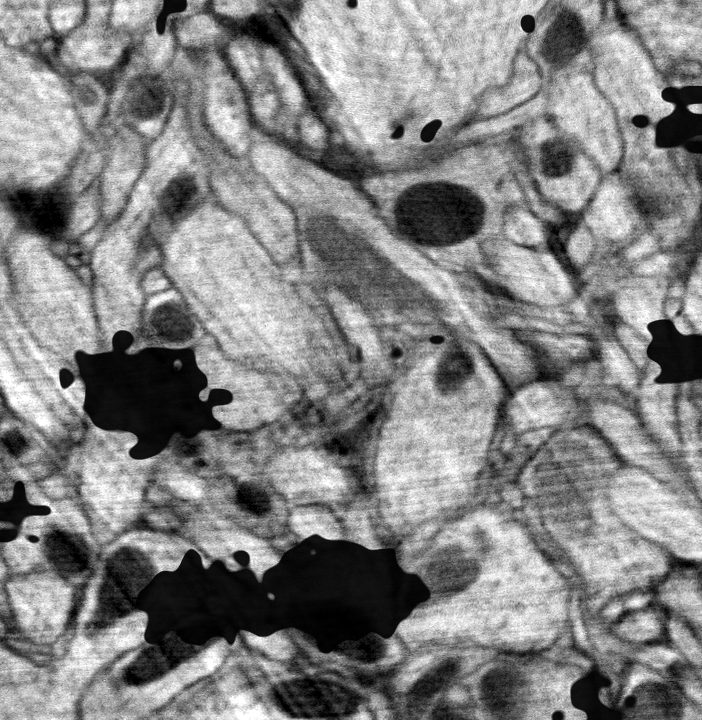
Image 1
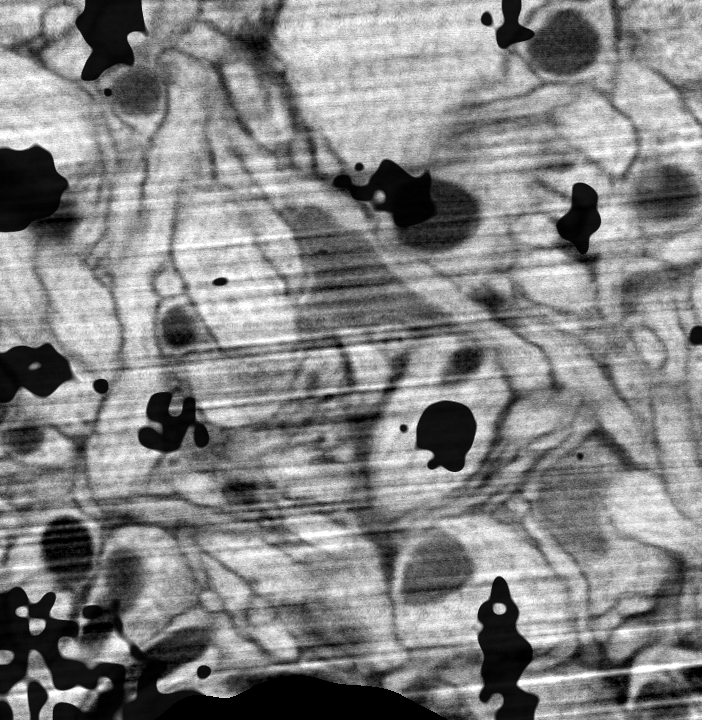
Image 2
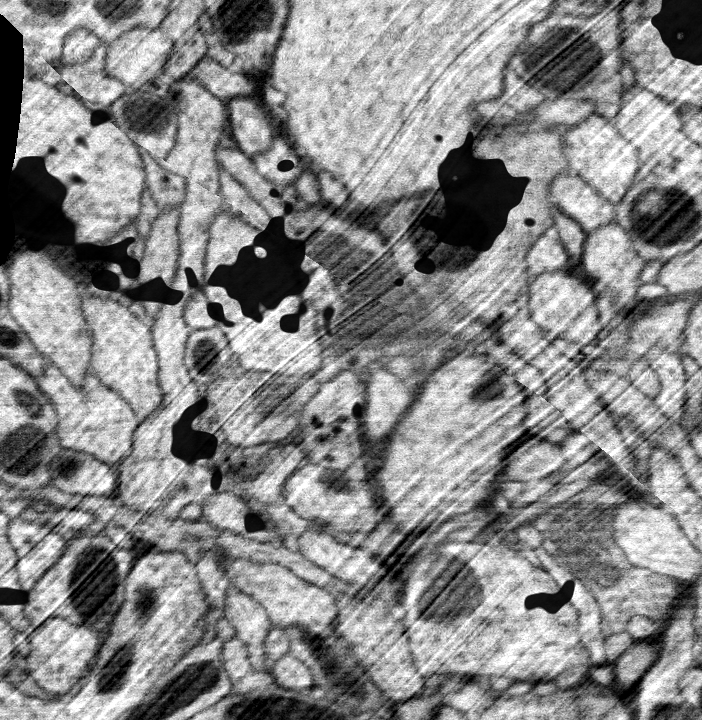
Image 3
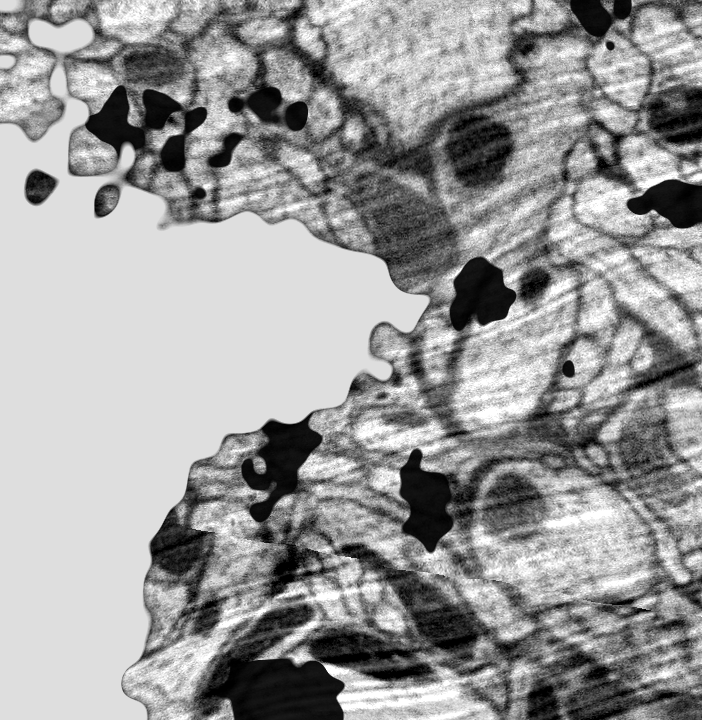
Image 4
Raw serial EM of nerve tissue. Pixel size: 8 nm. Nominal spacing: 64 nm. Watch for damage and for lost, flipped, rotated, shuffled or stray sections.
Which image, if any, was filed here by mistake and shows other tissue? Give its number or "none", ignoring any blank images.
none

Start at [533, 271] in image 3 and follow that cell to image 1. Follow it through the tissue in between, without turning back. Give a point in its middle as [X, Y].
[519, 226]

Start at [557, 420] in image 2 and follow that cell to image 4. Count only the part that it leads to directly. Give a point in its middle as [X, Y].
[583, 359]

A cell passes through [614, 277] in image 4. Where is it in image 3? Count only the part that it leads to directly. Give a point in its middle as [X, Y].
[569, 395]

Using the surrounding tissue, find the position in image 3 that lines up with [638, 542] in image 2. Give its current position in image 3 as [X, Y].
[652, 571]

